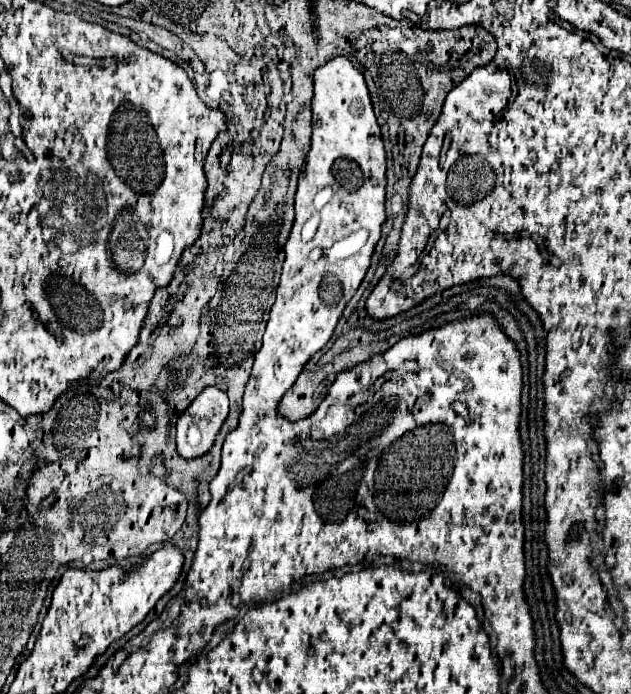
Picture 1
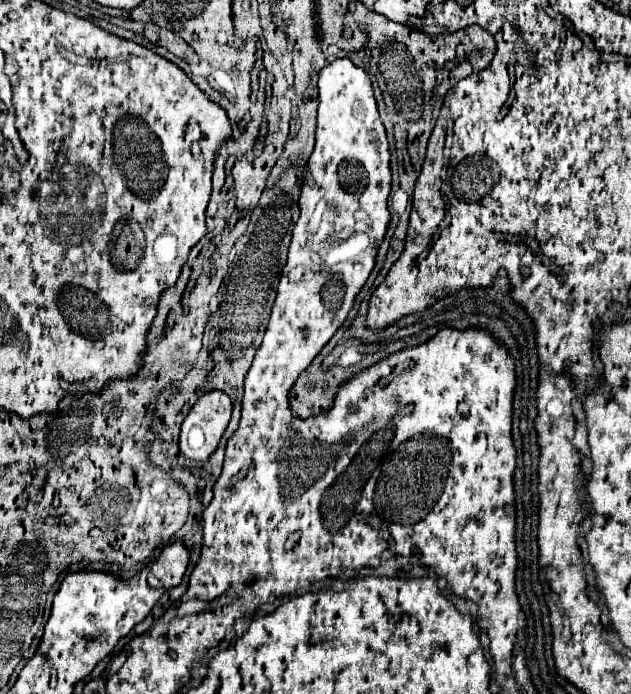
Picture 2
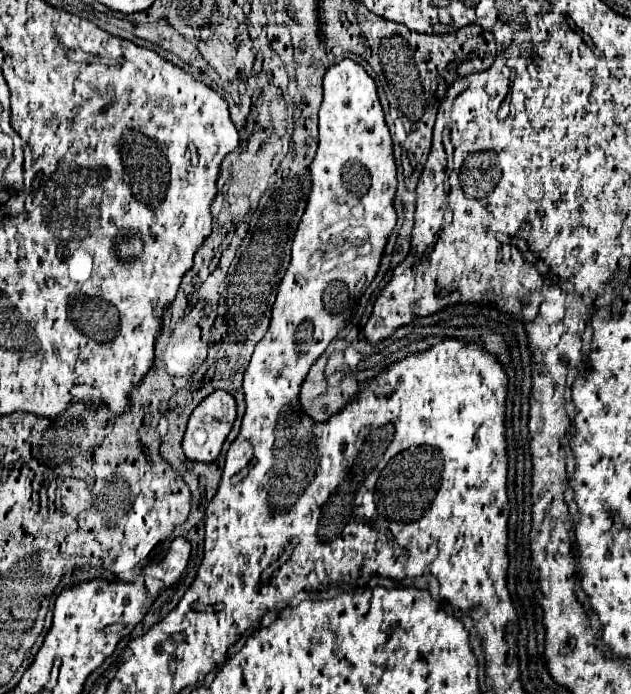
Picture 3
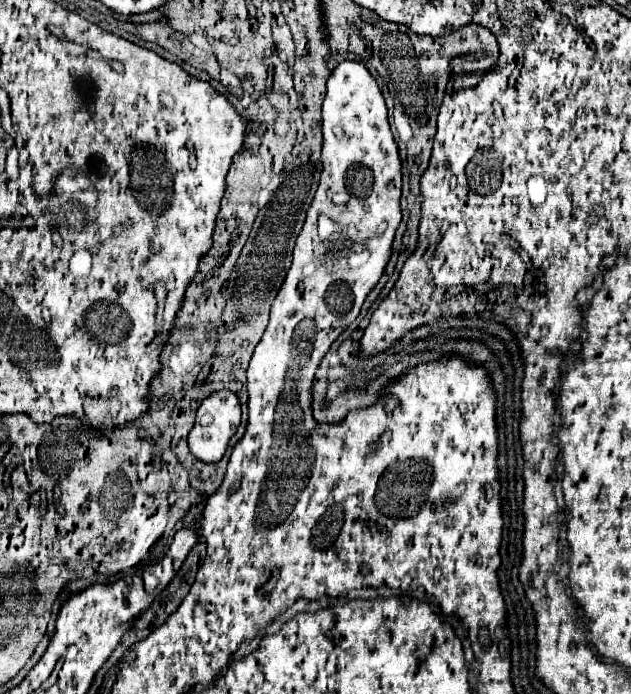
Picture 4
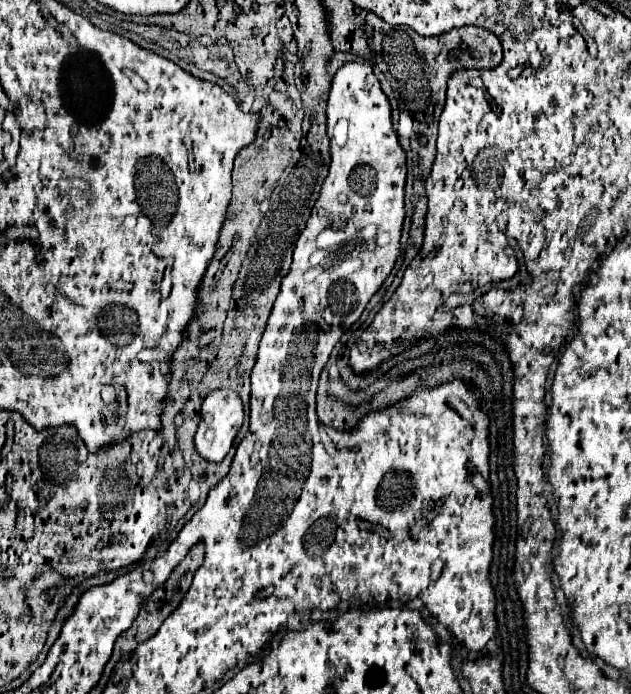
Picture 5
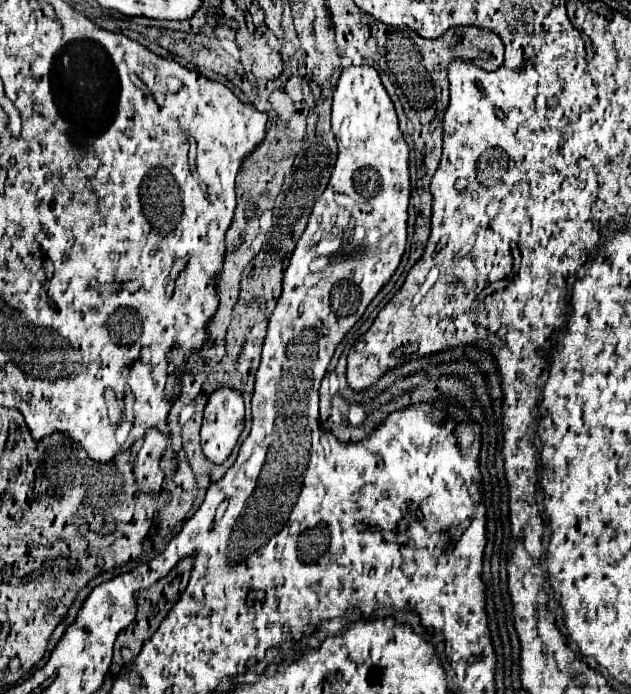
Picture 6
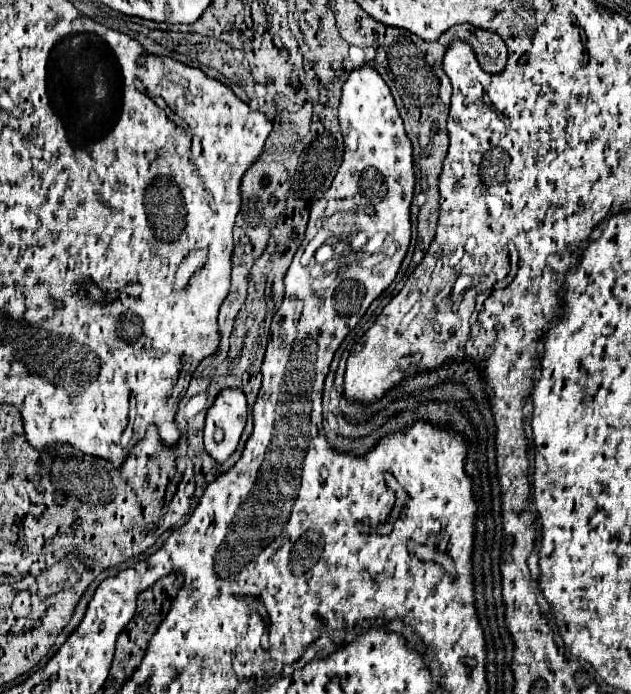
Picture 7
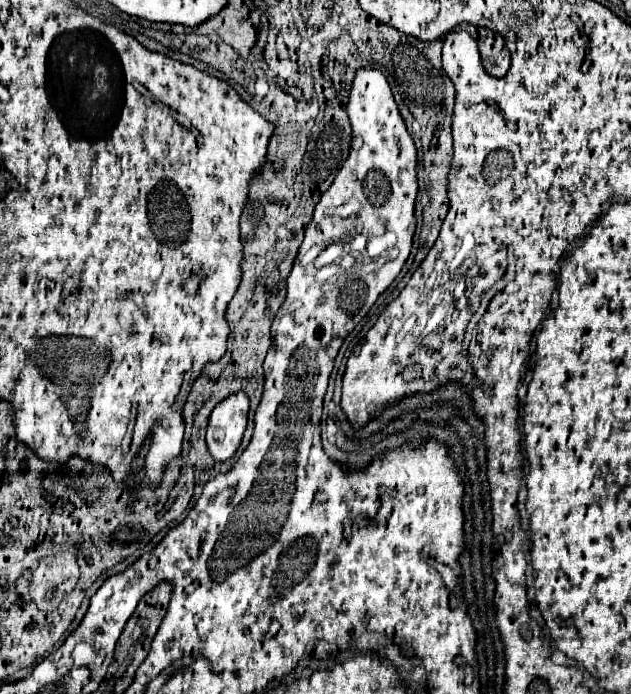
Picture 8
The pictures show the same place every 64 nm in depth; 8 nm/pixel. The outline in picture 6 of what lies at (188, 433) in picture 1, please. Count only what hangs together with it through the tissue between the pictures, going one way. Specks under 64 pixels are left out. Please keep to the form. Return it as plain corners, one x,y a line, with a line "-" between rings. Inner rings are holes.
218,388
206,408
202,422
202,450
208,460
222,464
234,450
244,430
244,398
232,388

